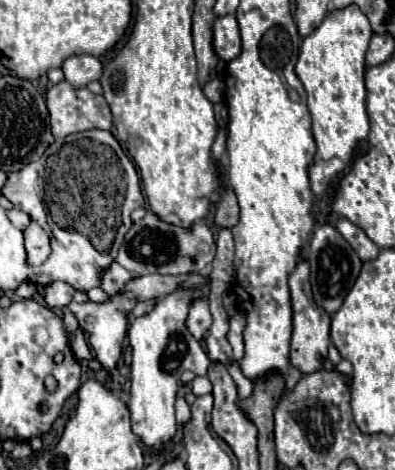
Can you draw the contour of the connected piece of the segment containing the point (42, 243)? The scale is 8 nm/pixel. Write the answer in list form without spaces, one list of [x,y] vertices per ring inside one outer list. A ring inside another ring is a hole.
[[[34,221],[24,229],[24,243],[28,251],[28,263],[32,265],[44,263],[50,255],[50,235]]]

